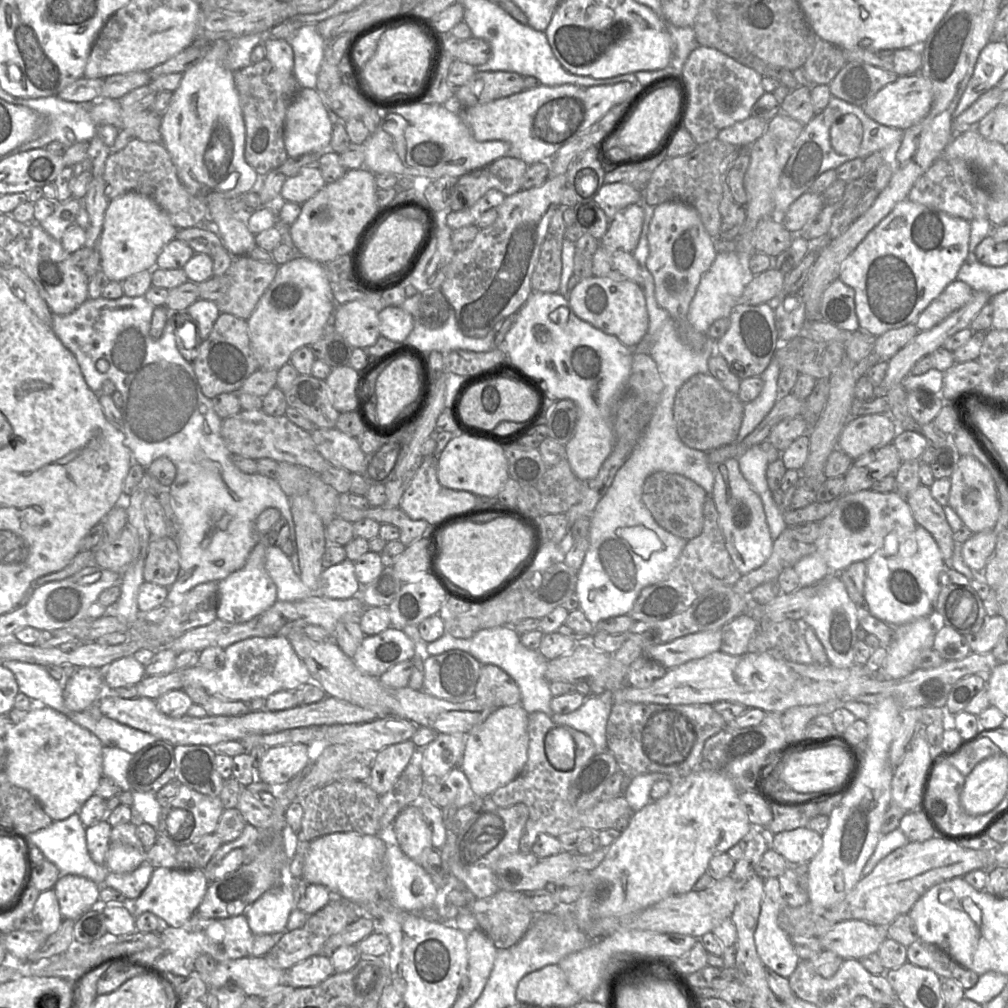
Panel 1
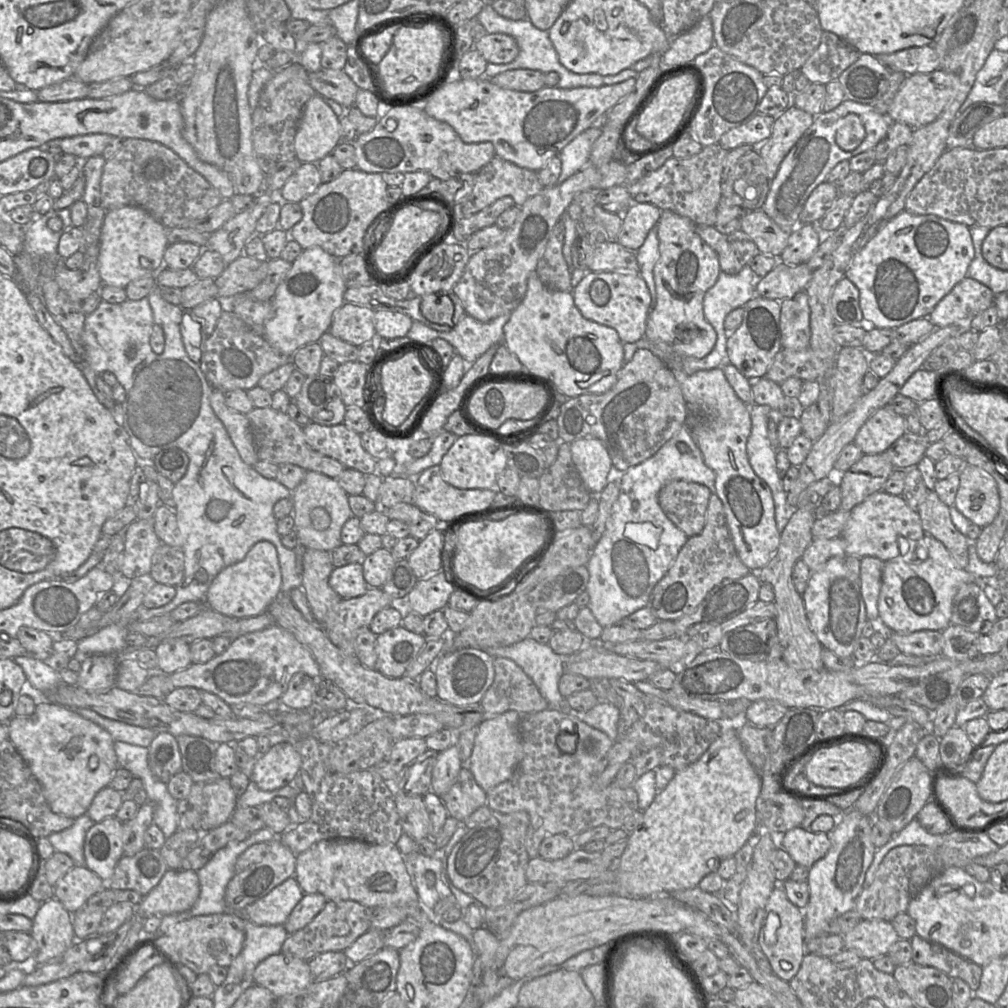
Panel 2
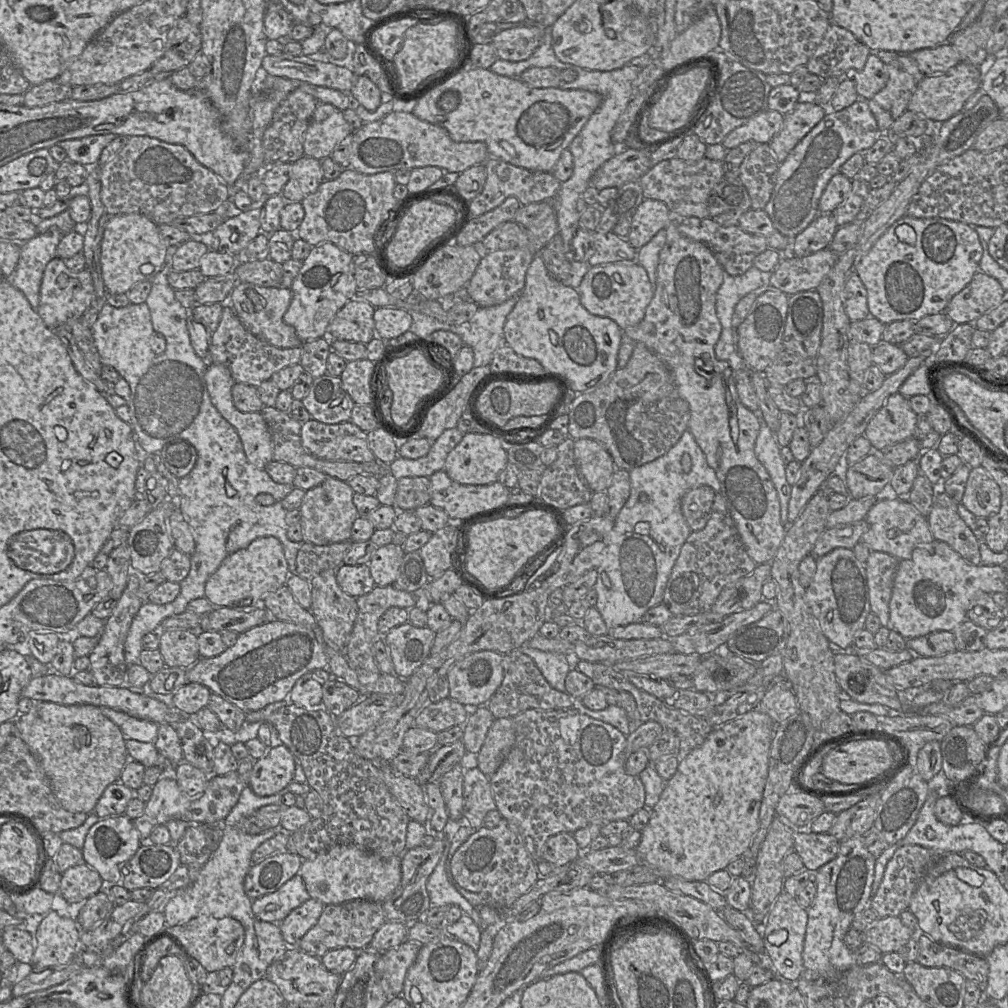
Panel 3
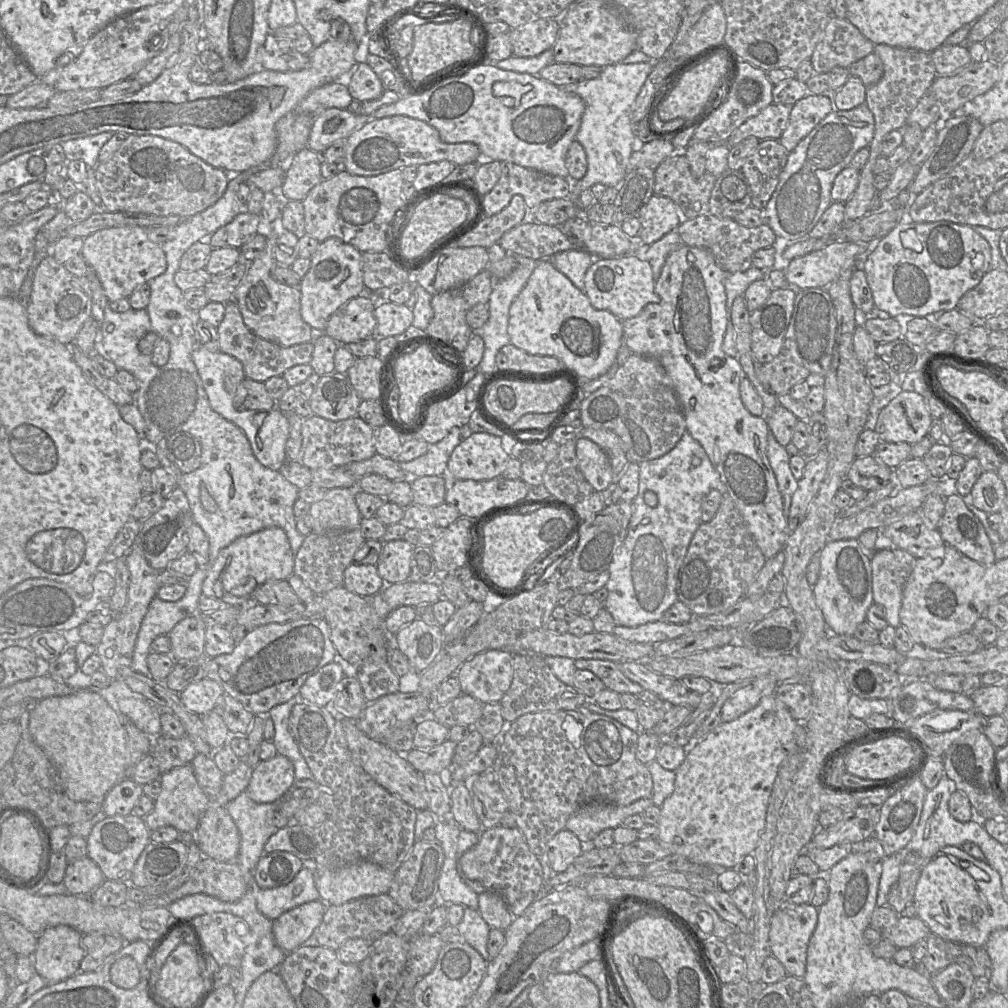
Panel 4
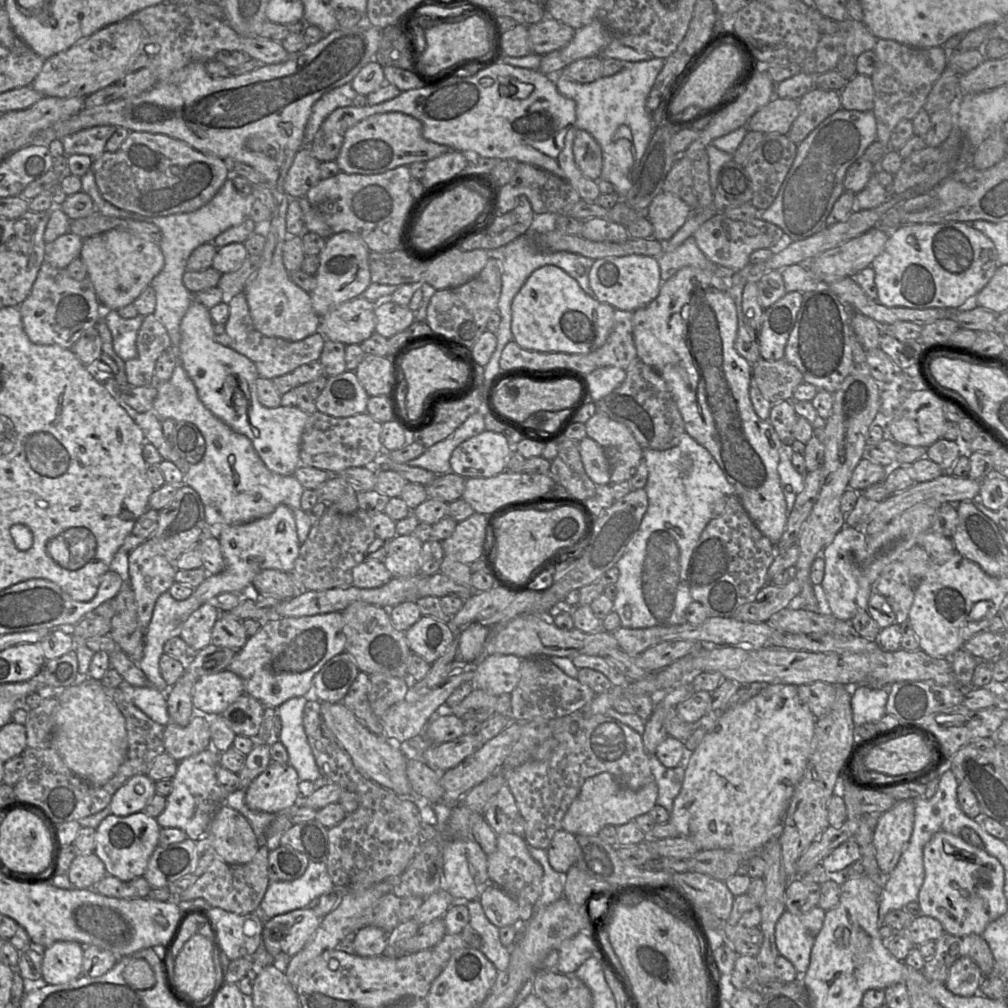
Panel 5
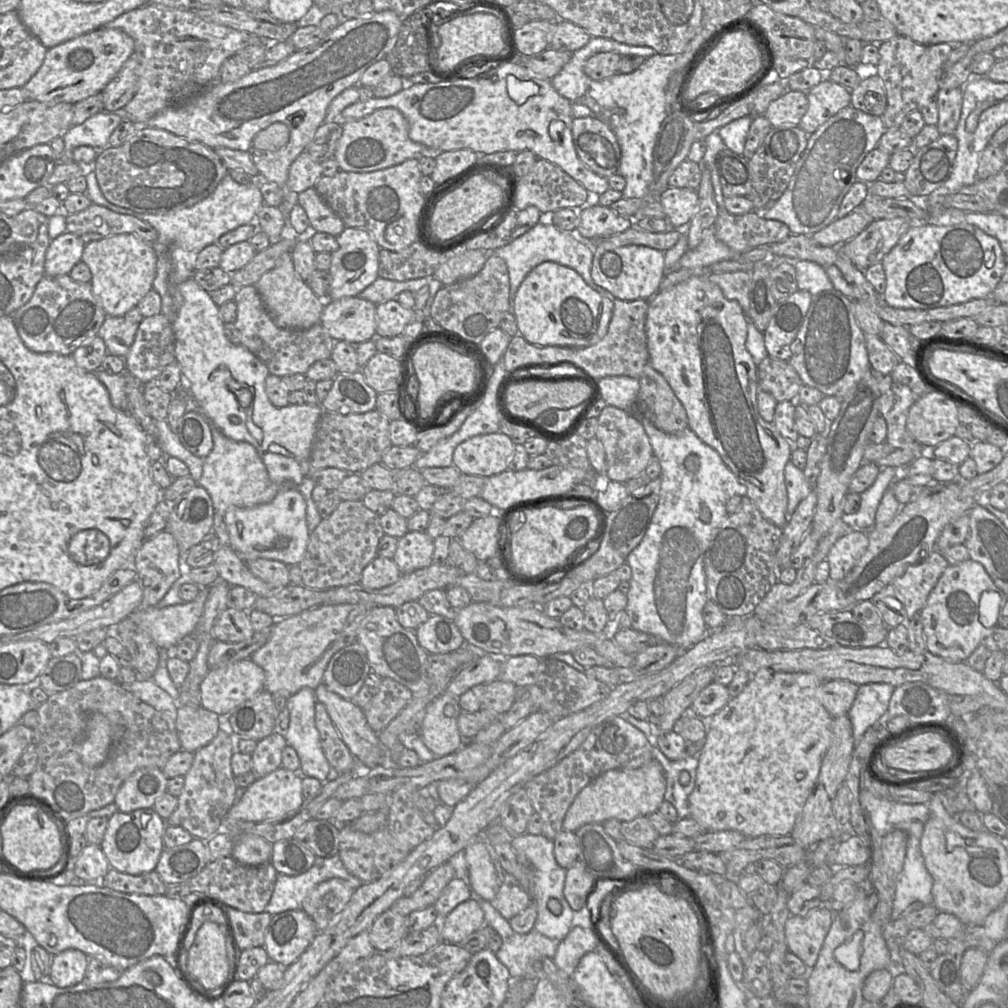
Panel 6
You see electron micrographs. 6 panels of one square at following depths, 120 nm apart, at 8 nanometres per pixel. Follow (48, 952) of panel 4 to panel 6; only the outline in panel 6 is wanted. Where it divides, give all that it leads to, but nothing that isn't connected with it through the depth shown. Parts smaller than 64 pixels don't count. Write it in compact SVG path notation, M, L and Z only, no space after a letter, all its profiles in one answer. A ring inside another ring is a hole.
M67 949L54 955L50 978L59 988L71 987L85 980L88 956L77 949Z

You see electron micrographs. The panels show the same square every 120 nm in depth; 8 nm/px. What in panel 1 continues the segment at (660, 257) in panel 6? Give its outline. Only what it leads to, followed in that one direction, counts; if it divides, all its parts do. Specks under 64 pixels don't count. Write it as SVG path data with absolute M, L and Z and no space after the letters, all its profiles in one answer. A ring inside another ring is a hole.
M592 276L580 280L565 296L574 313L601 331L616 336L629 348L638 346L649 328L646 299L641 285L630 280Z

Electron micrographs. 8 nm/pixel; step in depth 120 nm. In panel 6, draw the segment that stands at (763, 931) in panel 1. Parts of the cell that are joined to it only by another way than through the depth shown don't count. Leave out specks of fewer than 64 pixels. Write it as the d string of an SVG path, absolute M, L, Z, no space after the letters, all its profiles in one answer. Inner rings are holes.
M821 905L805 916L790 915L785 923L788 951L813 968L833 921L833 911Z

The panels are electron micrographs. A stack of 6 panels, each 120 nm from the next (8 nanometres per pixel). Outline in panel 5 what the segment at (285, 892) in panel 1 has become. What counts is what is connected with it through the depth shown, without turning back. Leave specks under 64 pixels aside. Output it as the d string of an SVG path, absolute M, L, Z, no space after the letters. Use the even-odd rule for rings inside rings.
M310 861L304 874L291 881L270 882L260 903L260 915L266 920L296 909L310 907L312 901L337 892L326 863Z

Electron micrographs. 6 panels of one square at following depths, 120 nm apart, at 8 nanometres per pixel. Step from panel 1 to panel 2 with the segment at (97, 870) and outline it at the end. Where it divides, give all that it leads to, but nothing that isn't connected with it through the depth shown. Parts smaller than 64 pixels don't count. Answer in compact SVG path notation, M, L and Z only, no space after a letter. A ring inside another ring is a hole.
M87 815L74 819L74 824L60 832L50 834L47 838L55 852L69 855L75 866L85 866L84 841L88 830L95 822Z

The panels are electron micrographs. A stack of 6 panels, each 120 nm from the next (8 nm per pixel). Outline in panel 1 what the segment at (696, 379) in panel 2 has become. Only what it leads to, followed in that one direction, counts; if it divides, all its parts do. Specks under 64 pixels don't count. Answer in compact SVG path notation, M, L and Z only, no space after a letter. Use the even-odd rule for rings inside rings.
M731 458L713 466L714 487L712 498L719 515L719 524L726 548L739 572L746 575L761 567L770 558L774 540L767 524L762 501L743 477L738 459Z

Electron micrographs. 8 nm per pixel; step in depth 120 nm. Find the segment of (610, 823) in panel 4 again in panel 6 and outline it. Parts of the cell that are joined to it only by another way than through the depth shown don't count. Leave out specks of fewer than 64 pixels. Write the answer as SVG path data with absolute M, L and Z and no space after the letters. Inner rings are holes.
M652 758L637 769L613 769L594 778L576 796L563 821L563 830L576 832L586 824L603 824L608 819L632 821L658 811L664 801L666 779L661 764Z

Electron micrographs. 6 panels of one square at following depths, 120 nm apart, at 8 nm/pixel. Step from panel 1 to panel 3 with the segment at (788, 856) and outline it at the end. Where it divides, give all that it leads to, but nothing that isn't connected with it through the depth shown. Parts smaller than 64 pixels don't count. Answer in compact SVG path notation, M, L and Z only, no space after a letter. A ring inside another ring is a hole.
M807 830L795 832L793 850L800 856L806 869L817 871L834 859L840 841L829 833L814 833Z

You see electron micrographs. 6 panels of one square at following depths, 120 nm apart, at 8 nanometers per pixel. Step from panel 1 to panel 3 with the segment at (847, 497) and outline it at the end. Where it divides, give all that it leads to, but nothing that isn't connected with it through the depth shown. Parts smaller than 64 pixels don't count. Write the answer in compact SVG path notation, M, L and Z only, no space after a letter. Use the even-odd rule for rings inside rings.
M887 491L867 513L865 520L869 524L868 530L861 537L871 551L888 553L897 559L908 560L919 544L934 541L927 518L921 515L906 499L898 497L893 491Z

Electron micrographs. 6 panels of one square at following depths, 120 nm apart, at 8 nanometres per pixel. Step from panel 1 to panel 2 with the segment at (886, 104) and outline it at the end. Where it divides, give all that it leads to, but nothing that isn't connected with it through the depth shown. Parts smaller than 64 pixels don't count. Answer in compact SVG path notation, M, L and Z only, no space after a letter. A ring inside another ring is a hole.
M938 69L930 73L907 76L892 104L887 118L890 122L901 122L914 130L935 121L953 101L959 87L959 77L953 73Z

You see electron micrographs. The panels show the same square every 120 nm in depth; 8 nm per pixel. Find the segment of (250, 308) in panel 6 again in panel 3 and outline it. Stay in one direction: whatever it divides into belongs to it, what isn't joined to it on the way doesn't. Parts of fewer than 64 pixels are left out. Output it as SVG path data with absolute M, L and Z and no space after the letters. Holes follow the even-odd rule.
M224 304L218 328L212 334L208 363L226 365L235 383L245 383L258 387L262 382L270 380L278 371L299 364L302 347L278 348L251 334L242 324L233 308Z

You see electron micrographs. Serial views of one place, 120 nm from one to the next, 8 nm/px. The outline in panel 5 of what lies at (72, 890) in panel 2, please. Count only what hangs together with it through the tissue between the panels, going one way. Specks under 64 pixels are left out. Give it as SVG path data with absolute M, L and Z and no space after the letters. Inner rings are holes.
M93 852L78 854L67 872L70 882L76 889L93 889L107 875L103 861Z

